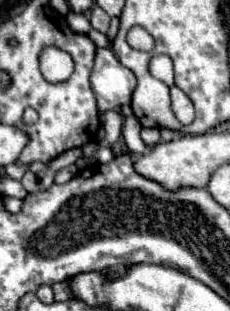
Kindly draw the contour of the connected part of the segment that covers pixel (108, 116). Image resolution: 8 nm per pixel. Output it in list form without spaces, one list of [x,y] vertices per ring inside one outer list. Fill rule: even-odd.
[[[105,111],[101,115],[101,121],[103,121],[103,127],[105,127],[105,139],[101,141],[103,147],[109,147],[111,143],[115,143],[121,135],[121,125],[123,125],[123,117],[119,115],[119,111]]]

